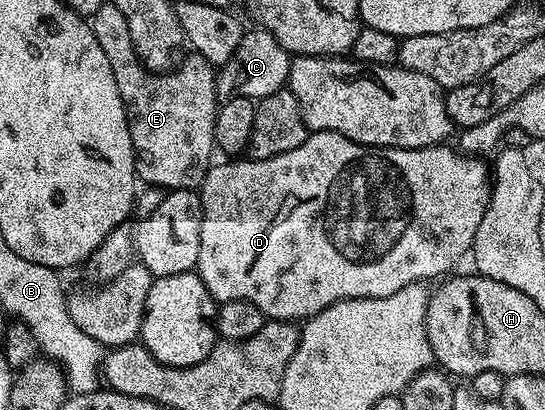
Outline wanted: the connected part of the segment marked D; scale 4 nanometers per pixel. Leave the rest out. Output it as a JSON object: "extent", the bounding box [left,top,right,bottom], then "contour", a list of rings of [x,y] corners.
{"extent":[195,130,490,324],"contour":[[[318,130],[309,133],[308,139],[298,148],[290,148],[290,152],[282,152],[273,158],[224,160],[221,166],[213,165],[205,174],[198,190],[204,211],[195,273],[199,274],[217,303],[250,300],[258,304],[258,308],[262,308],[265,319],[293,324],[313,318],[315,314],[330,308],[335,302],[345,302],[348,298],[385,298],[394,296],[394,292],[402,288],[428,280],[424,278],[439,279],[449,273],[447,270],[463,254],[465,256],[471,251],[475,233],[478,232],[483,214],[488,208],[490,193],[490,170],[487,165],[484,167],[485,159],[480,156],[469,156],[456,148],[451,150],[450,147],[451,145],[441,144],[423,146],[417,150],[399,150],[393,146],[363,146],[340,134]]]}

